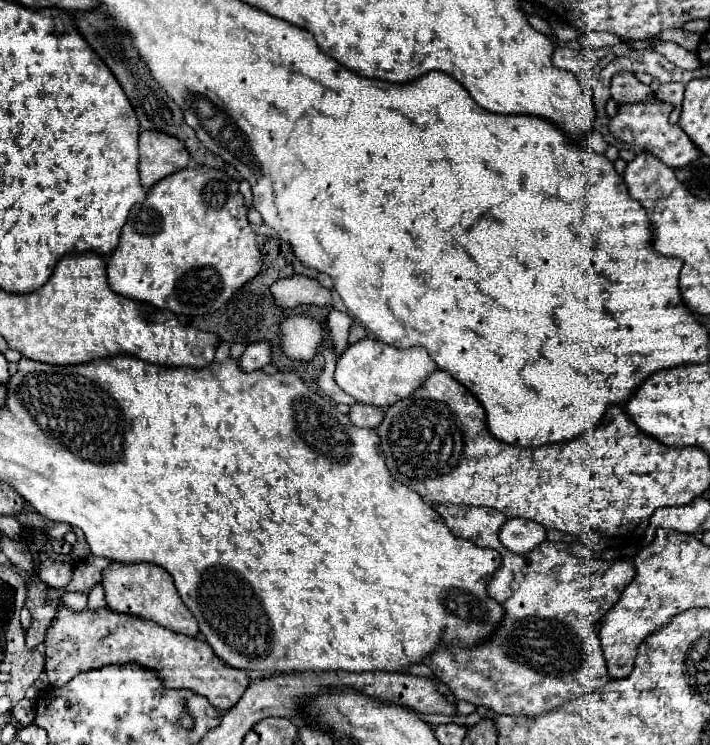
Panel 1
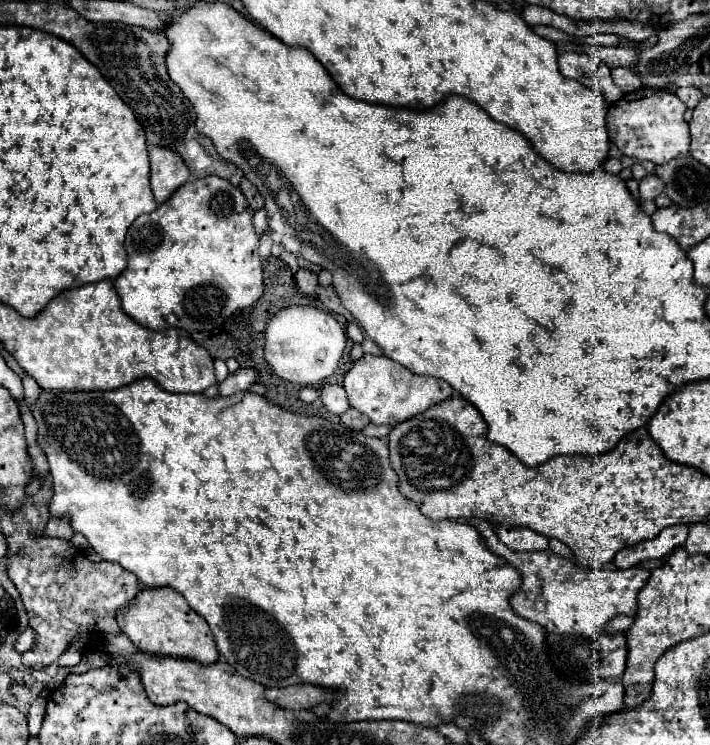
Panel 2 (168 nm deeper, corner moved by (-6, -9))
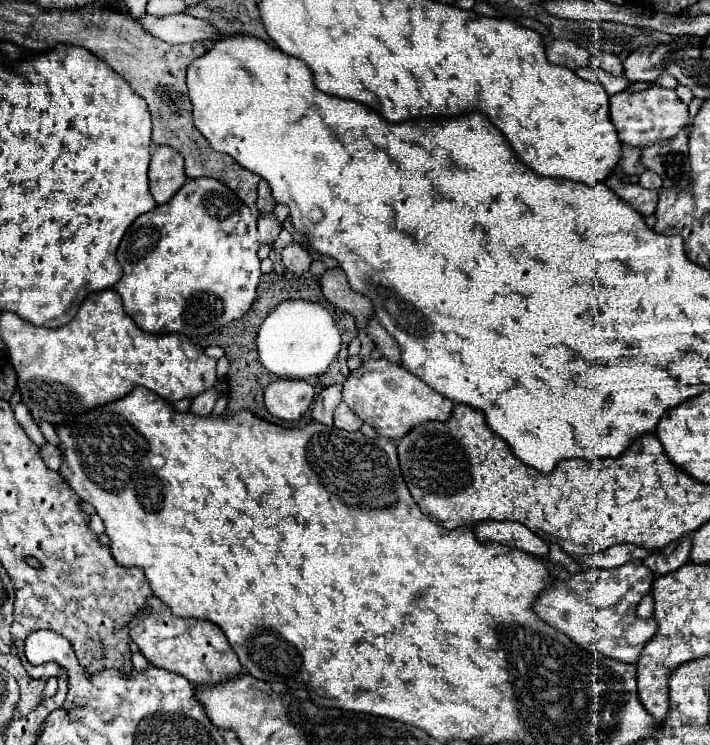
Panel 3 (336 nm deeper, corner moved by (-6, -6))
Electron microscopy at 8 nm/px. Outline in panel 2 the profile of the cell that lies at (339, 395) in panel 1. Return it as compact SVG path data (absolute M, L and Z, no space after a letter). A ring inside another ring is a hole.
M328 383L328 385L320 387L318 391L306 391L306 395L310 395L310 399L320 399L324 403L324 407L330 413L336 413L336 415L342 415L344 411L350 409L346 393L342 391L340 385L330 385Z

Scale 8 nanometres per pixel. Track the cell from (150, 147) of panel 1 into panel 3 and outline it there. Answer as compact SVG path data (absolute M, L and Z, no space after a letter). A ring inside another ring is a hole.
M158 146L152 154L148 176L156 204L166 204L186 182L182 156L168 146Z

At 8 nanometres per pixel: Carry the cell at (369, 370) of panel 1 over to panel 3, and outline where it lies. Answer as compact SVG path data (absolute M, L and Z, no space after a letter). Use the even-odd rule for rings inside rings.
M368 360L358 370L350 372L344 390L344 402L350 406L354 414L358 414L366 424L370 424L378 436L386 436L392 440L400 440L414 426L430 420L448 420L452 414L454 402L446 396L434 392L426 382L418 380L418 376L410 374L400 364L390 364L388 360Z

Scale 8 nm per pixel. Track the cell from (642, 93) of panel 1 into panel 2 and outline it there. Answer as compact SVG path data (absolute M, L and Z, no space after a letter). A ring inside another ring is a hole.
M616 67L612 71L612 79L622 89L622 93L632 93L632 91L636 91L636 89L642 87L640 75L634 73L632 69L626 69L626 67Z

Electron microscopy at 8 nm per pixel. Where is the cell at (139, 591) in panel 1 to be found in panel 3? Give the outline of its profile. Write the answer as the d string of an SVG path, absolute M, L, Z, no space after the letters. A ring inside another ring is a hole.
M154 596L148 600L146 610L134 620L134 632L130 632L130 636L152 666L182 674L192 684L210 686L242 674L242 664L238 662L238 656L216 624L194 618L180 620L164 602Z

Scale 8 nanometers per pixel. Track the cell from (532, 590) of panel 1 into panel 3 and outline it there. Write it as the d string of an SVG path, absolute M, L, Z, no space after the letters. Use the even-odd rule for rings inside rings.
M640 560L610 570L594 568L582 574L568 574L560 568L556 586L540 594L534 610L546 624L568 634L578 646L596 650L614 660L636 664L646 642L650 642L658 630L654 618L644 620L636 614L636 606L652 590L652 582L654 574Z

